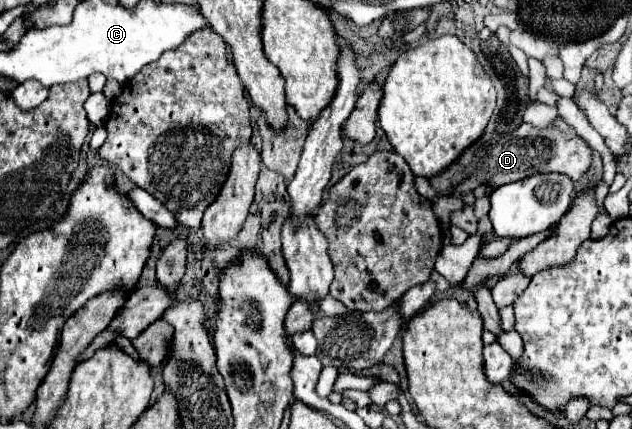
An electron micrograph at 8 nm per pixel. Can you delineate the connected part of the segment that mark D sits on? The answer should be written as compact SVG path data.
M559 121L559 129L533 129L531 125L523 123L509 135L483 133L445 171L429 177L429 183L443 195L463 197L465 193L475 191L481 185L495 189L505 183L513 183L537 173L563 173L577 183L585 175L589 165L591 165L589 145L581 137L577 137L575 131L565 121Z

